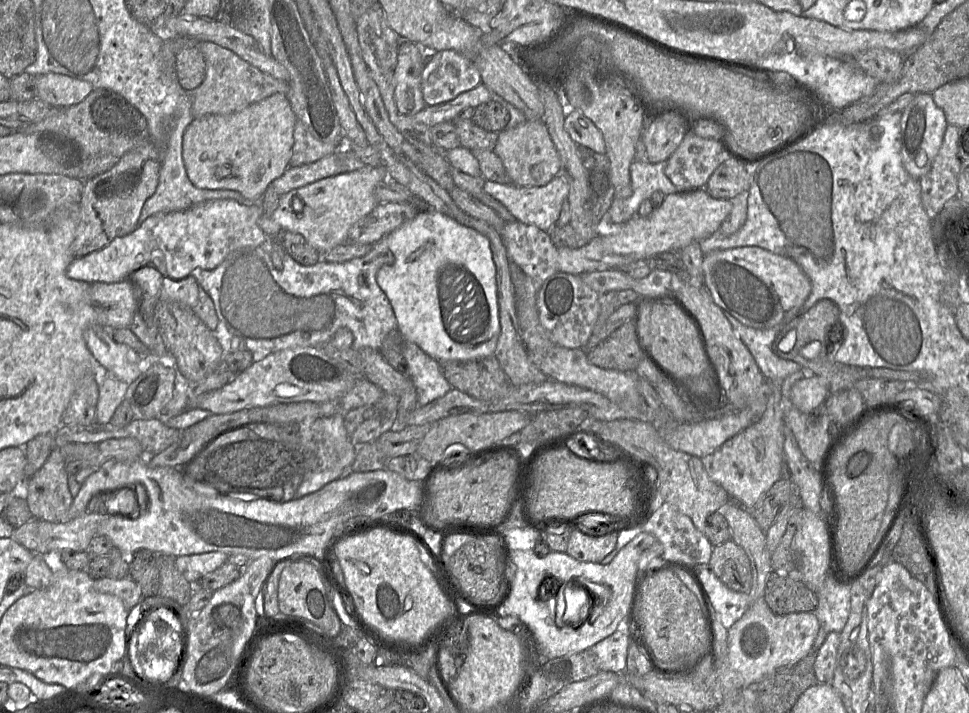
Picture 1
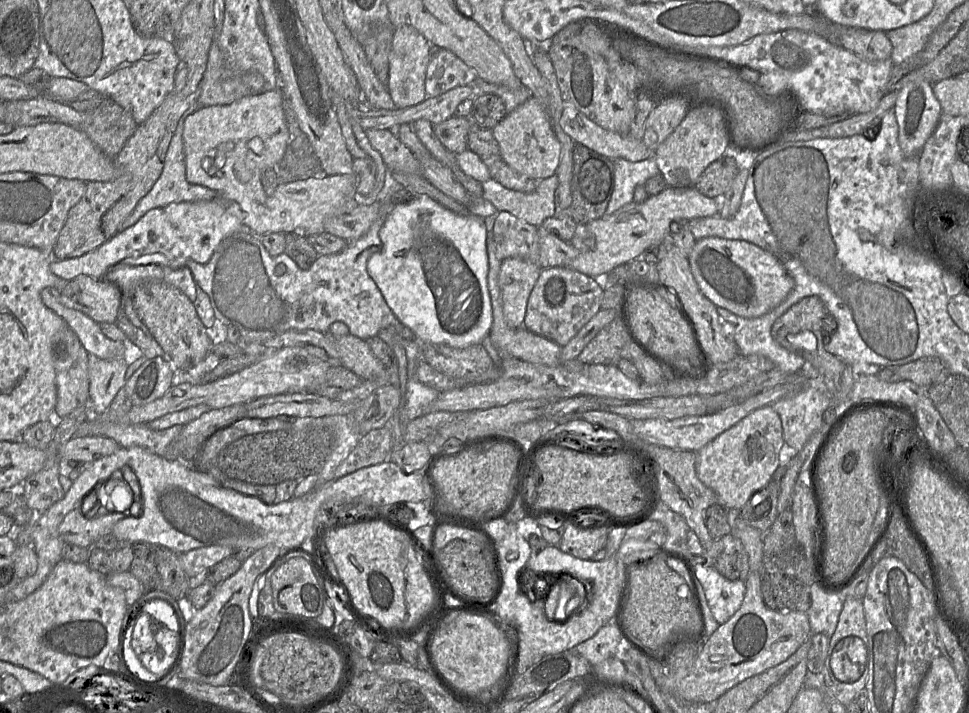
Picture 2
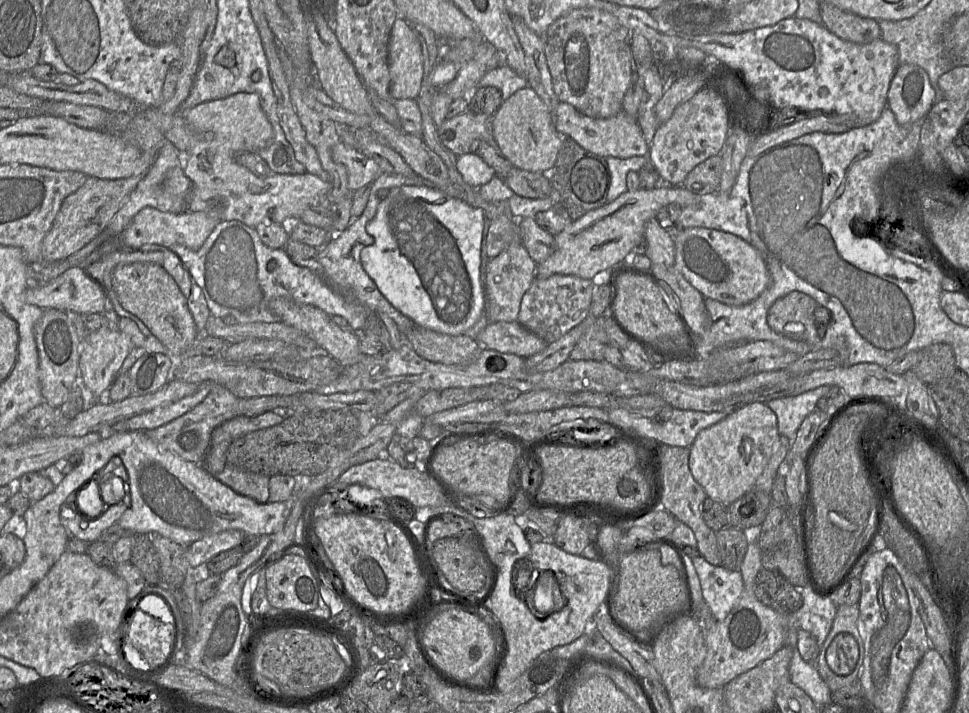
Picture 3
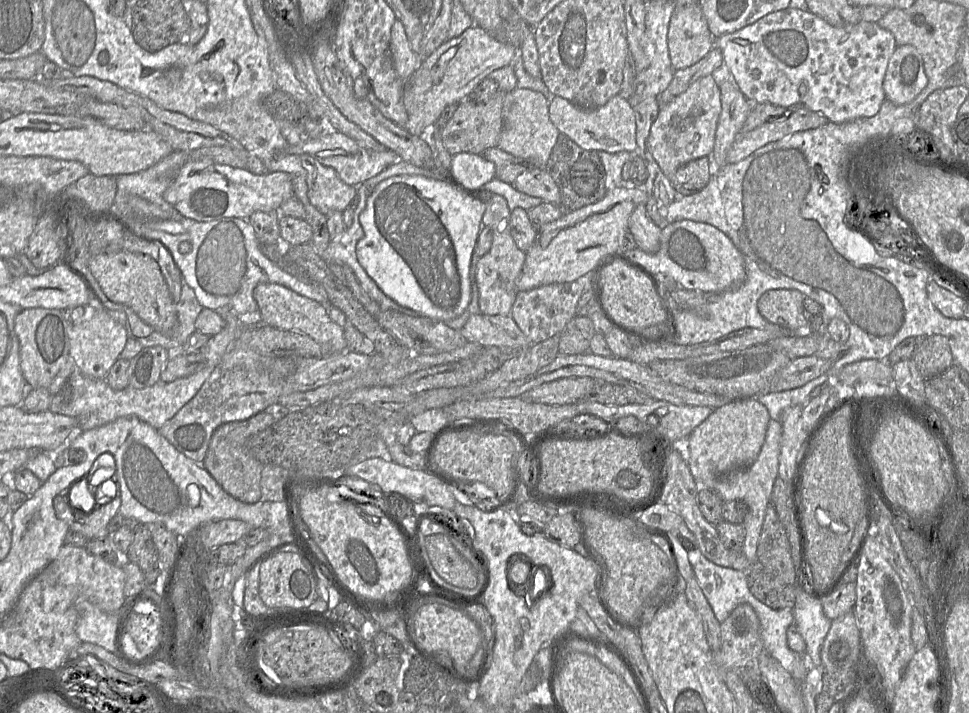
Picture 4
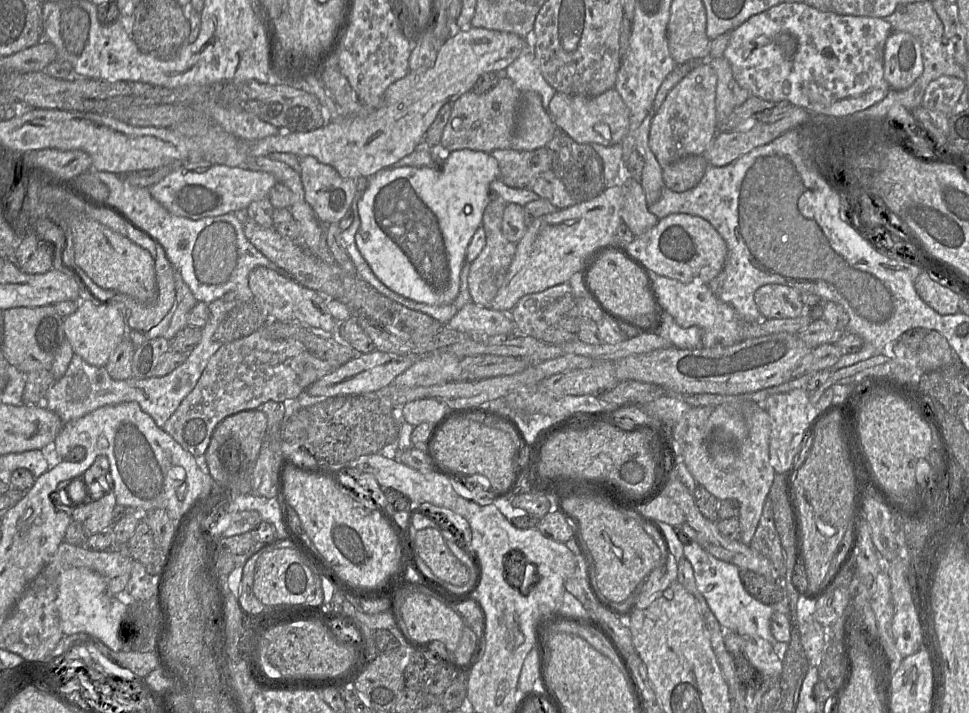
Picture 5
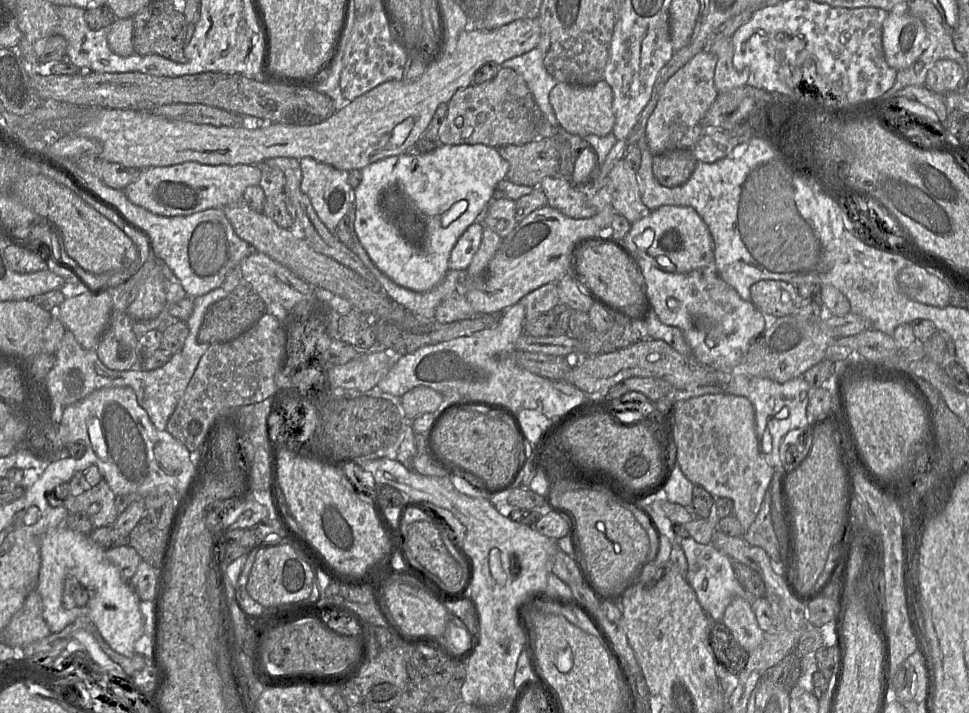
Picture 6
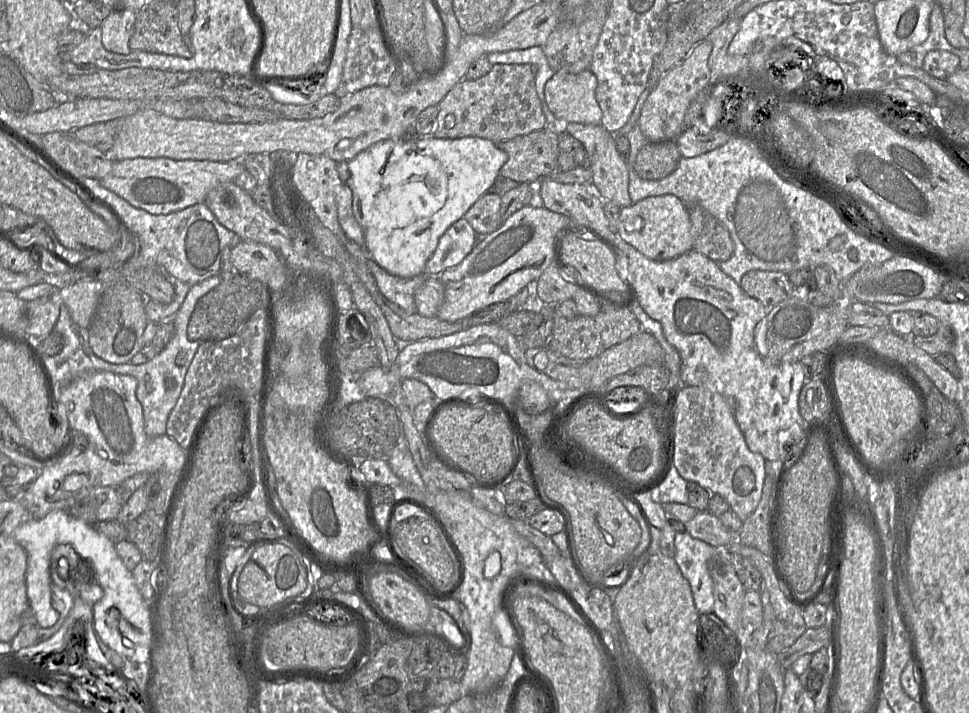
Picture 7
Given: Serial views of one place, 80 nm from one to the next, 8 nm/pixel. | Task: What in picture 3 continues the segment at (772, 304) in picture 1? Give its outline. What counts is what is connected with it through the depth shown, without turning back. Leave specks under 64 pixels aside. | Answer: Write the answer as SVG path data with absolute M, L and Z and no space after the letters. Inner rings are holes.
M684 228L674 238L675 265L704 297L740 306L759 297L770 284L766 263L757 249L740 237L710 228Z

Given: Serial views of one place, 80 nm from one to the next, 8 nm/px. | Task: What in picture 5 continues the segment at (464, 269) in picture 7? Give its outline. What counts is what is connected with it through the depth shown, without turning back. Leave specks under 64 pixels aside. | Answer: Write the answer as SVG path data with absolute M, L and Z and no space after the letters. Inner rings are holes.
M609 186L591 200L536 219L515 244L514 257L490 309L510 311L523 296L568 282L574 273L581 272L599 249L614 242L623 200L623 187Z

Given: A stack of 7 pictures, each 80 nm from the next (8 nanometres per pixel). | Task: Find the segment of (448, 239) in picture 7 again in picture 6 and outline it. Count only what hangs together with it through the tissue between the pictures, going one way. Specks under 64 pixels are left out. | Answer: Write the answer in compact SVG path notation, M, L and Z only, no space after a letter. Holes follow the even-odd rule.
M475 221L471 224L453 247L449 258L450 270L466 271L482 240L483 227Z

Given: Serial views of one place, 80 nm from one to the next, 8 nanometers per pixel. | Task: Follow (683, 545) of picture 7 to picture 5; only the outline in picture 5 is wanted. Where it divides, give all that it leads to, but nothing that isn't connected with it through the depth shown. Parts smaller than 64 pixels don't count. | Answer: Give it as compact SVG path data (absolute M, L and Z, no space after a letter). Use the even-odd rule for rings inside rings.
M691 541L684 545L684 556L692 565L698 590L726 632L737 632L740 636L760 636L772 644L783 662L788 644L778 643L771 632L771 617L775 609L759 601L746 590L741 579L740 568L715 558L698 542Z

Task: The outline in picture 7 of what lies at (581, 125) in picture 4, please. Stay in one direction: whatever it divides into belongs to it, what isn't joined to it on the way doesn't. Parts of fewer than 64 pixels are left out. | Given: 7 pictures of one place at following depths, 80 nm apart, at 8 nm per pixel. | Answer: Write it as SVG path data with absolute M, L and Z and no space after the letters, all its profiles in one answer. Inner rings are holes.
M589 69L579 73L555 72L545 84L546 103L559 120L601 125L596 87L597 79Z

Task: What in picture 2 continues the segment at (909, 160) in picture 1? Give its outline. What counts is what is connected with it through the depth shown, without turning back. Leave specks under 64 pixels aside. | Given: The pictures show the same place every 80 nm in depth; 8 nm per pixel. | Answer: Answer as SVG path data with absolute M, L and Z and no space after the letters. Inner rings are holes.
M927 81L907 83L898 91L893 111L902 152L908 158L918 158L943 113L933 85Z

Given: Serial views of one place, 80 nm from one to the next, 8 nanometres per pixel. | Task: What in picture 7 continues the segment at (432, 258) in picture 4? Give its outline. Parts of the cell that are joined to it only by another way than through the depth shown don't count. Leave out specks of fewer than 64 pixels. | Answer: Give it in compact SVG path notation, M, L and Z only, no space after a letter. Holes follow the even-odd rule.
M429 137L416 141L384 140L377 142L366 150L357 154L349 160L348 169L350 177L346 183L353 196L353 214L364 232L364 249L368 256L387 272L402 278L411 278L424 273L426 263L433 255L440 237L457 220L464 218L469 208L485 193L494 183L496 177L500 174L501 167L508 160L508 155L498 145L488 139L480 137L464 137L458 139L442 139Z

